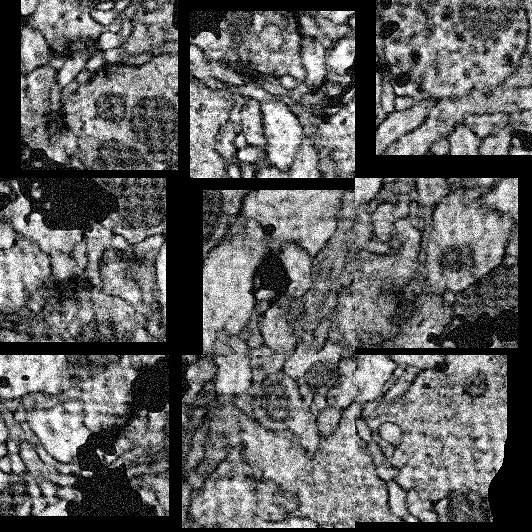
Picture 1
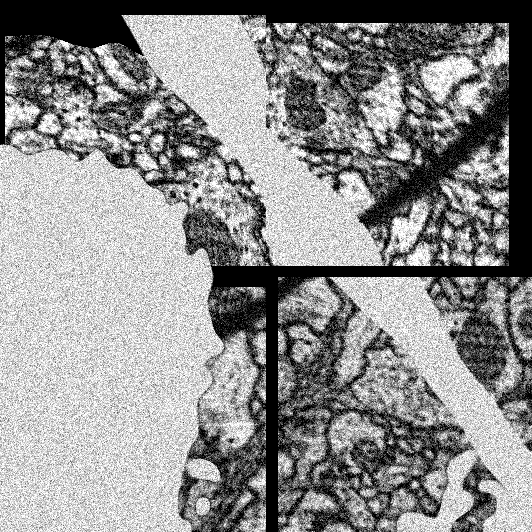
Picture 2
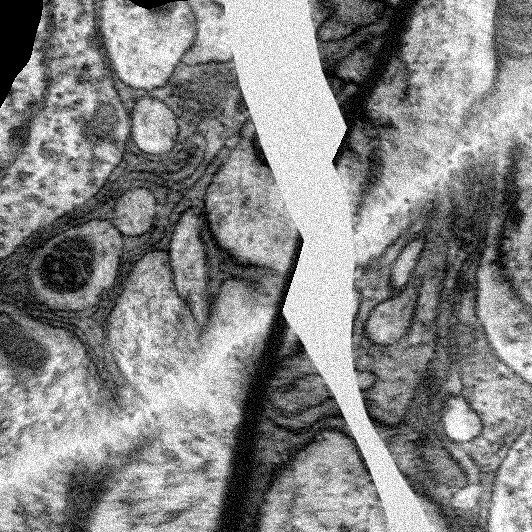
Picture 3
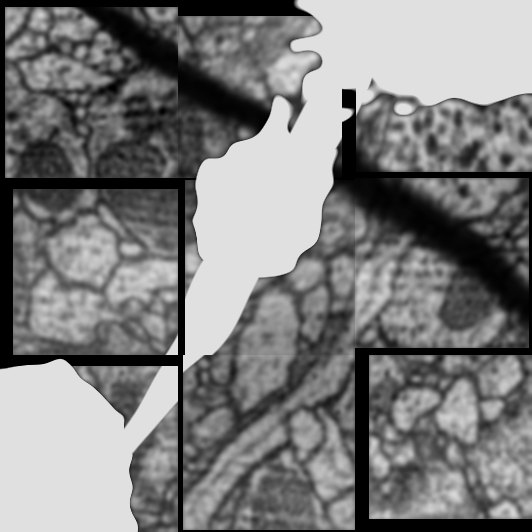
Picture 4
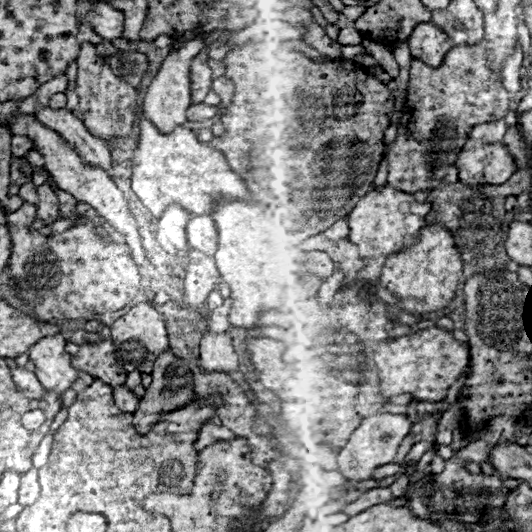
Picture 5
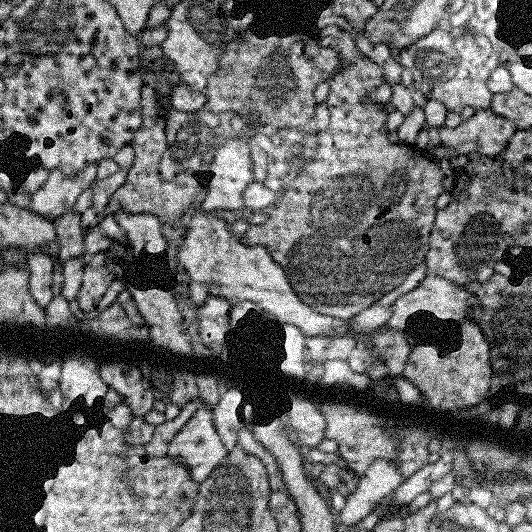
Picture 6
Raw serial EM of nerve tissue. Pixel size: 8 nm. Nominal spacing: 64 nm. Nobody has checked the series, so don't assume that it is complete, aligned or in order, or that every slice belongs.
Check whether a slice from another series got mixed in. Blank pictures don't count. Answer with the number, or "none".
3

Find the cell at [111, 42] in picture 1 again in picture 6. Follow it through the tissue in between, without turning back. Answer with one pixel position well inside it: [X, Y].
[411, 127]

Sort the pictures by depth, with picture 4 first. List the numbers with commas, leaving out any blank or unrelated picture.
4, 6, 2, 5, 1

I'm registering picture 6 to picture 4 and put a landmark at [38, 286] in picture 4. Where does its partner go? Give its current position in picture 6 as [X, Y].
[480, 347]

